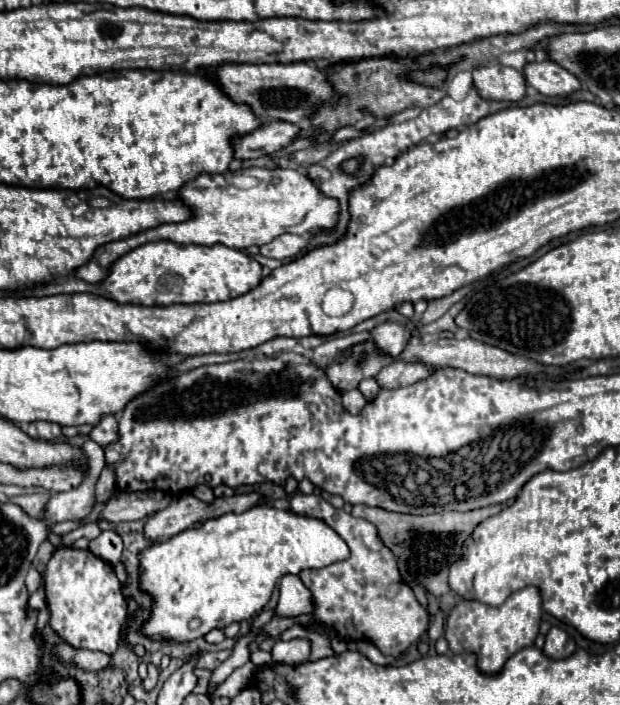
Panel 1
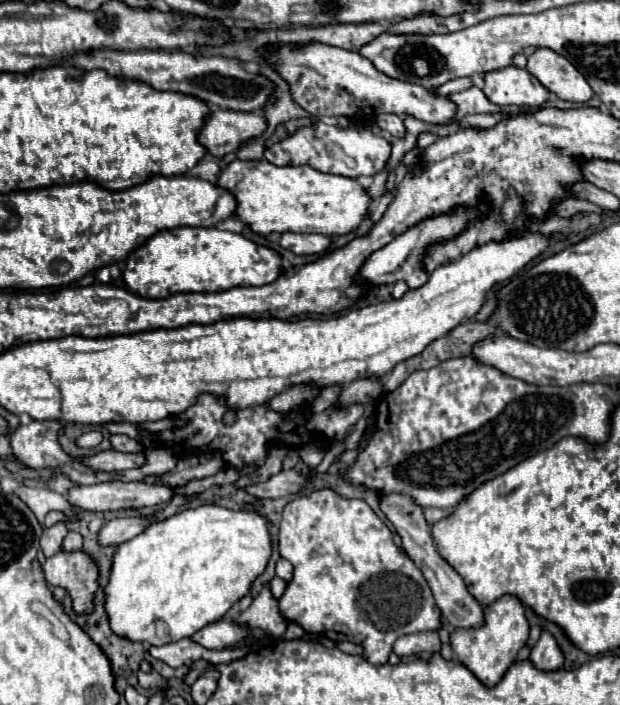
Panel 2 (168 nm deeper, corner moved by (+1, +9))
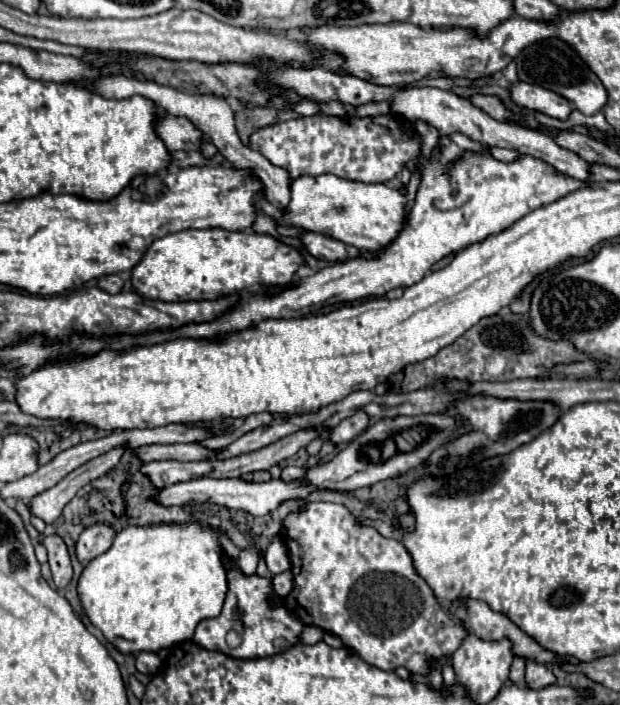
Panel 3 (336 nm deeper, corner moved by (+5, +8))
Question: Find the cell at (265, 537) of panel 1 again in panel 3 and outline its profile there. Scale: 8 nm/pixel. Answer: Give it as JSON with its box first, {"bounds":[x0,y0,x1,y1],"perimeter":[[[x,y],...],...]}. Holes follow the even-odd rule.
{"bounds":[78,520,228,654],"perimeter":[[[198,520],[124,528],[114,538],[112,548],[94,558],[80,576],[78,594],[88,620],[124,654],[158,652],[190,640],[200,620],[216,618],[220,614],[228,592],[228,568],[222,560],[226,552],[220,544],[224,536],[226,532],[220,528],[202,524]]]}

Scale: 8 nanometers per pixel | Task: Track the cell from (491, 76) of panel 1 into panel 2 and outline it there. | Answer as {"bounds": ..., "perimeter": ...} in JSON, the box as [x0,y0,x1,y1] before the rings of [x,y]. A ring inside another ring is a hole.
{"bounds":[484,65,550,107],"perimeter":[[[516,65],[486,73],[484,93],[496,105],[542,107],[550,99],[550,91],[526,69],[520,69]]]}

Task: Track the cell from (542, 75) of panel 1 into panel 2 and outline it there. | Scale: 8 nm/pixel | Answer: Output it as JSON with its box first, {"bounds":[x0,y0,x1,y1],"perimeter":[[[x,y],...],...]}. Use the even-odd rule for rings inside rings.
{"bounds":[526,49,594,103],"perimeter":[[[536,49],[528,57],[526,71],[564,101],[586,103],[594,97],[594,91],[584,75],[566,57],[552,49]]]}

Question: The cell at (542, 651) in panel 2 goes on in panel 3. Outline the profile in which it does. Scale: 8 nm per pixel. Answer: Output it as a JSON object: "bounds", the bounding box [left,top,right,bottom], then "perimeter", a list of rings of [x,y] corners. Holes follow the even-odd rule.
{"bounds":[526,660,556,688],"perimeter":[[[534,660],[526,662],[526,684],[530,688],[544,688],[554,682],[556,682],[556,676],[544,664],[534,662]]]}

